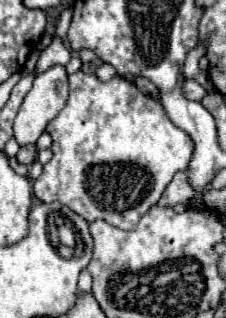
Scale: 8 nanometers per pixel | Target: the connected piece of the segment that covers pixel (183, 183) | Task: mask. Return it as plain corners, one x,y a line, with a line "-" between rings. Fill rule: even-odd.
181,171
181,173
177,173
175,177
173,177
173,181
167,185
167,189
165,189
165,193
161,195
161,199
159,199
159,207
175,207
177,203
183,203
183,205
189,205
189,201
193,199
193,197
199,197
199,201
201,201
201,195
197,195
195,191
193,191
193,187
189,185
189,181
187,181
187,175

